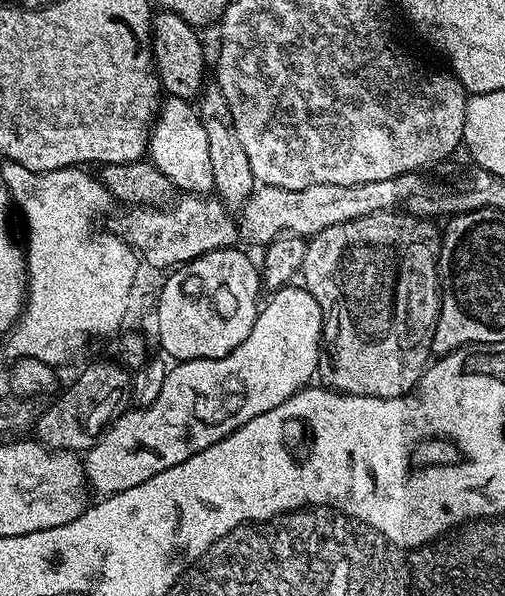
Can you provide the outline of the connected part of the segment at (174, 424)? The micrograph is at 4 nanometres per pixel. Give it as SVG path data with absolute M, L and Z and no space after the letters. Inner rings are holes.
M289 285L286 287L280 288L279 291L271 292L267 296L269 299L265 301L263 300L262 306L257 310L256 313L256 320L254 321L254 329L250 329L250 337L246 337L246 341L242 341L242 345L238 345L238 349L234 349L229 355L226 357L222 357L221 359L186 359L180 362L177 362L176 364L173 364L174 366L172 369L171 367L165 372L165 376L162 383L162 390L160 393L158 393L158 397L154 399L154 401L151 403L148 407L143 408L131 408L128 410L125 410L124 413L122 413L120 416L117 416L113 423L99 436L99 439L90 447L90 449L87 450L87 453L84 457L84 464L85 464L85 478L87 479L87 482L91 485L91 488L96 492L96 490L100 491L99 494L102 495L109 495L109 494L116 494L118 492L125 491L126 489L133 488L134 485L140 485L144 481L148 480L150 477L156 476L158 473L164 472L166 469L172 468L174 465L181 464L182 461L186 461L190 457L194 457L194 453L202 453L202 449L210 449L210 445L214 445L218 441L222 441L225 439L226 436L228 436L230 433L234 433L237 431L242 425L246 425L249 423L251 419L254 417L258 417L262 413L270 413L270 409L274 409L278 405L282 405L285 401L287 401L290 396L292 396L293 393L296 391L299 391L302 387L307 387L309 384L313 382L312 374L317 374L318 368L321 366L322 363L322 336L324 334L324 311L320 306L318 305L318 301L315 297L313 297L312 294L309 293L309 291L305 291L303 286L300 285Z

